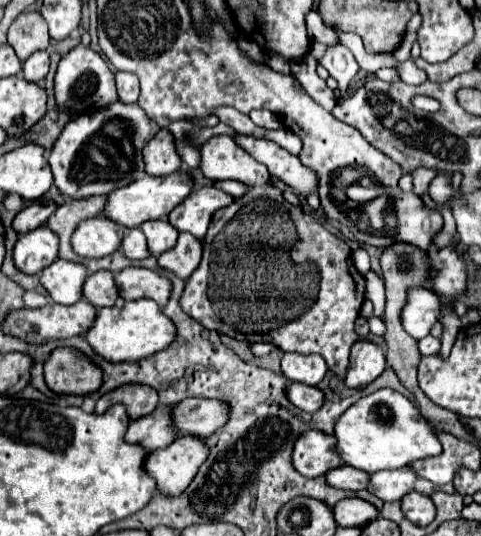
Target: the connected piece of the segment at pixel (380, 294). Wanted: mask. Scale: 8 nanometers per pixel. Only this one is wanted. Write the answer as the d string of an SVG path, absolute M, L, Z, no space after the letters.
M369 271L365 275L365 279L367 279L367 299L373 301L375 315L383 321L383 313L385 313L385 289L383 289L383 281L373 271Z

